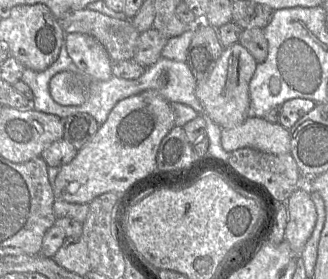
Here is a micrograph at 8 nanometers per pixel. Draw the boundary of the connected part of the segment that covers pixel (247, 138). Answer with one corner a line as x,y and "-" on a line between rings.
256,116
247,117
235,128
222,129
221,145
229,153
245,147
275,155
291,151
289,130

